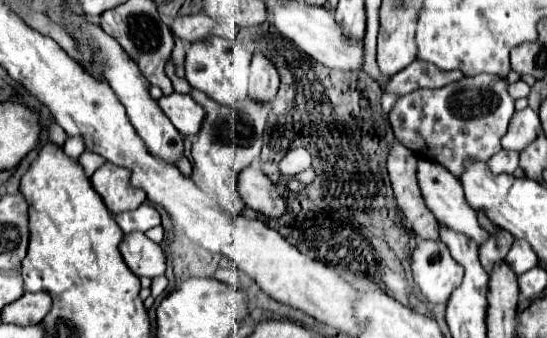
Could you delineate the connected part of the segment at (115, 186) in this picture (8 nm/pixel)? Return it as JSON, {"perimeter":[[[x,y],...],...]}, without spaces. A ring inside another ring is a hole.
{"perimeter":[[[105,163],[91,177],[93,189],[101,195],[103,203],[113,215],[135,209],[147,199],[147,195],[141,189],[133,189],[129,185],[129,177],[131,175],[127,169],[113,163]]]}

